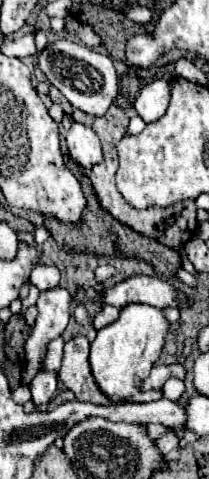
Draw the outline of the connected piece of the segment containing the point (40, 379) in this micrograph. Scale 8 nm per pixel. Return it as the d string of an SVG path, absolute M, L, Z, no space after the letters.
M42 370L34 376L34 380L30 382L30 392L32 392L32 400L36 406L48 404L56 392L56 384L58 384L58 372L48 372Z

